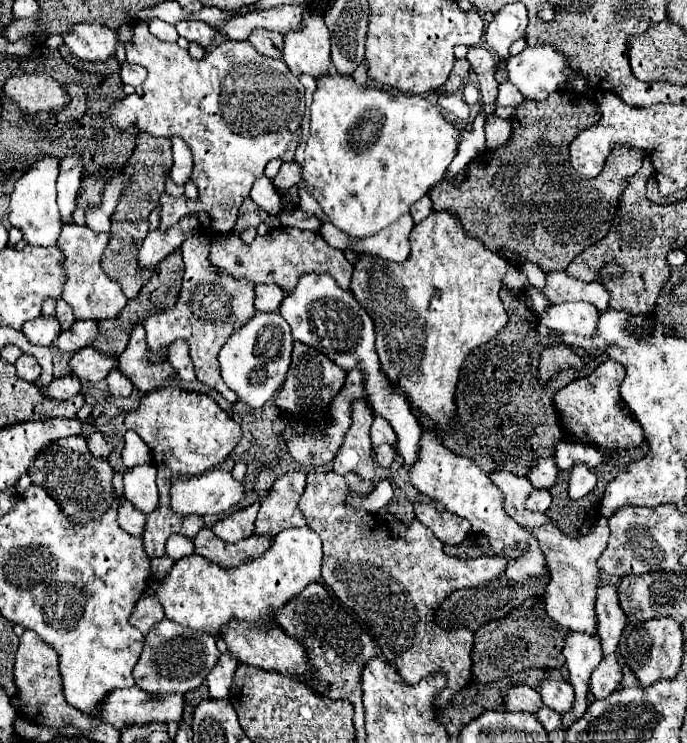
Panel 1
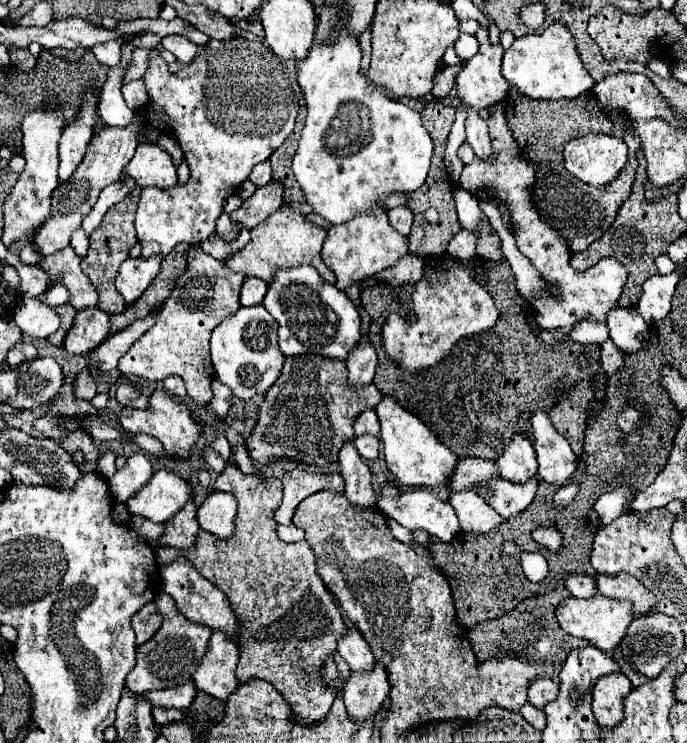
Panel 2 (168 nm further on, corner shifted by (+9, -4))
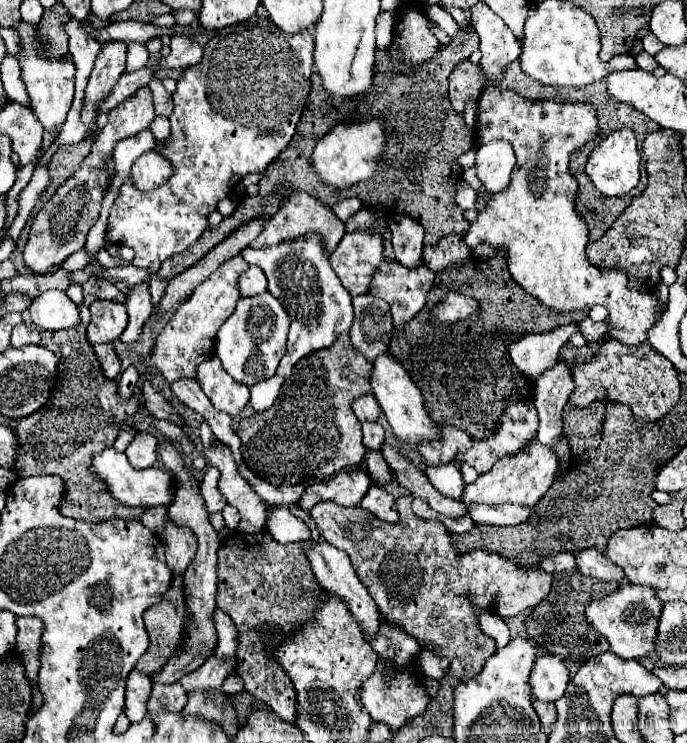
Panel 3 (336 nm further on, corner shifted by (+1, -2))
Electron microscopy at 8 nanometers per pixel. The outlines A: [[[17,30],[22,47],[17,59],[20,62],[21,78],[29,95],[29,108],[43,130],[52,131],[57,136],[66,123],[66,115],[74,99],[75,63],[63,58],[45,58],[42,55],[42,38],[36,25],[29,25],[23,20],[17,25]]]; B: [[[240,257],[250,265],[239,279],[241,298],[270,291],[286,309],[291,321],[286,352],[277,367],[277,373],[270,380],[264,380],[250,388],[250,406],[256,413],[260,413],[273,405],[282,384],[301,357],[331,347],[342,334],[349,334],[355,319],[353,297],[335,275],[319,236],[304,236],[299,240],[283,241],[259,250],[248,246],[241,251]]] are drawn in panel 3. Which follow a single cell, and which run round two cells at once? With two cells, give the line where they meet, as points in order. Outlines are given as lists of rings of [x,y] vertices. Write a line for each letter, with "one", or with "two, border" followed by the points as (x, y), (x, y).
A: one
B: two, border (250, 266), (255, 264), (265, 275), (267, 289)

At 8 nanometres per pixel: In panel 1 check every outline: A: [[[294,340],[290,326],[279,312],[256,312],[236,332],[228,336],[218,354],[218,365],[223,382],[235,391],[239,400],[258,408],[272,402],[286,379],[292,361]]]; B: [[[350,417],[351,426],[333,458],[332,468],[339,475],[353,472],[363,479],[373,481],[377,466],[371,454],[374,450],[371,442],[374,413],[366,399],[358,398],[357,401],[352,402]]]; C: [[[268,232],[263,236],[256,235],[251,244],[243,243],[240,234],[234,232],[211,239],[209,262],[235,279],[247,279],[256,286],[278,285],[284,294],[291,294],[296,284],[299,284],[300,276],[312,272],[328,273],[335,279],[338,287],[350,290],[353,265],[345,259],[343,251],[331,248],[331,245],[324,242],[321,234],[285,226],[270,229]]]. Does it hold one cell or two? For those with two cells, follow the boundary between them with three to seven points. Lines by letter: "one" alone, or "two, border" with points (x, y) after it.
A: one
B: one
C: one

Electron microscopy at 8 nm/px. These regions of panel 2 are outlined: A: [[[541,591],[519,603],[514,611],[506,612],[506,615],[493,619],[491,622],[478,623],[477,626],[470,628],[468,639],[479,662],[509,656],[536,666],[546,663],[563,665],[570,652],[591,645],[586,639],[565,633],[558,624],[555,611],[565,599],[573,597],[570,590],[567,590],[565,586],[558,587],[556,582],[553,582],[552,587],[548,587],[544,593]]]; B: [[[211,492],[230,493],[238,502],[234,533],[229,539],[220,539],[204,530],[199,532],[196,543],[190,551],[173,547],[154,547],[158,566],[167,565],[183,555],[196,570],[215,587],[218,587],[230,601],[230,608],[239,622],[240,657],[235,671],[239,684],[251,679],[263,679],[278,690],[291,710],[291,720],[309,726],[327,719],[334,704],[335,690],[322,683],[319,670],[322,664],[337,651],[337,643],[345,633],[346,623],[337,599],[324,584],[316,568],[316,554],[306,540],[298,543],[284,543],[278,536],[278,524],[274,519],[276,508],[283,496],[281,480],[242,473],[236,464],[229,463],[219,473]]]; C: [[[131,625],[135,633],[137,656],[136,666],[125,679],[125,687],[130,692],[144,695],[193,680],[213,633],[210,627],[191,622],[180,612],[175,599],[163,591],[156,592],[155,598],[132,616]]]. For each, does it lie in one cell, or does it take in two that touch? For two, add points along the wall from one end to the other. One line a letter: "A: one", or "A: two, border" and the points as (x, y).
A: one
B: one
C: two, border (153, 599), (153, 603), (162, 617), (161, 625), (148, 640), (137, 647)

